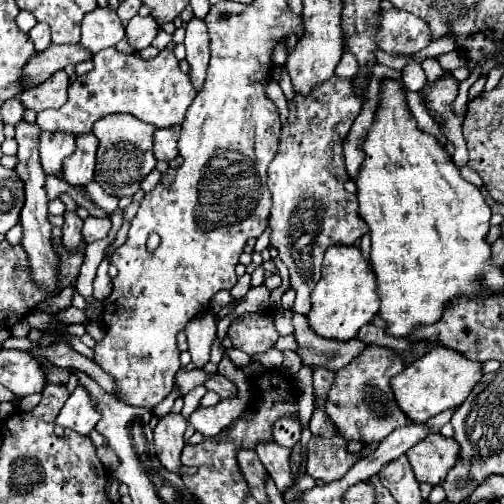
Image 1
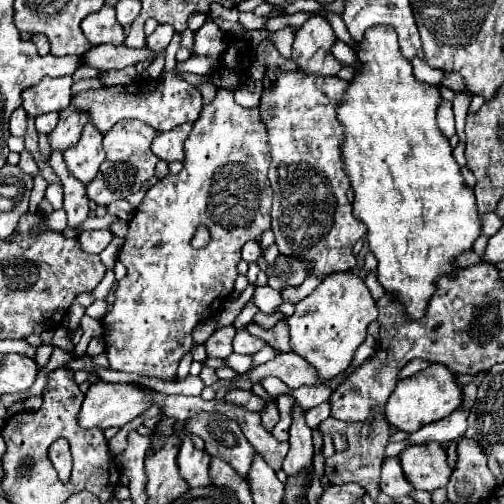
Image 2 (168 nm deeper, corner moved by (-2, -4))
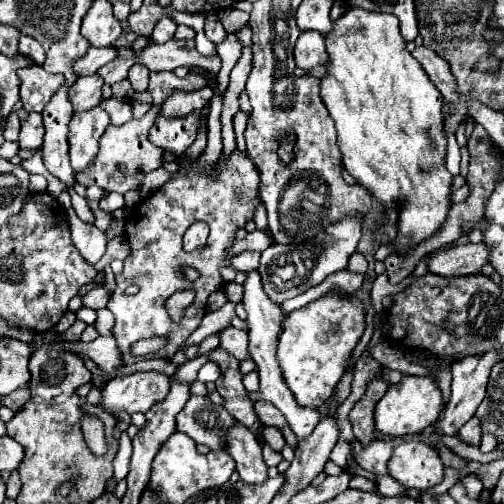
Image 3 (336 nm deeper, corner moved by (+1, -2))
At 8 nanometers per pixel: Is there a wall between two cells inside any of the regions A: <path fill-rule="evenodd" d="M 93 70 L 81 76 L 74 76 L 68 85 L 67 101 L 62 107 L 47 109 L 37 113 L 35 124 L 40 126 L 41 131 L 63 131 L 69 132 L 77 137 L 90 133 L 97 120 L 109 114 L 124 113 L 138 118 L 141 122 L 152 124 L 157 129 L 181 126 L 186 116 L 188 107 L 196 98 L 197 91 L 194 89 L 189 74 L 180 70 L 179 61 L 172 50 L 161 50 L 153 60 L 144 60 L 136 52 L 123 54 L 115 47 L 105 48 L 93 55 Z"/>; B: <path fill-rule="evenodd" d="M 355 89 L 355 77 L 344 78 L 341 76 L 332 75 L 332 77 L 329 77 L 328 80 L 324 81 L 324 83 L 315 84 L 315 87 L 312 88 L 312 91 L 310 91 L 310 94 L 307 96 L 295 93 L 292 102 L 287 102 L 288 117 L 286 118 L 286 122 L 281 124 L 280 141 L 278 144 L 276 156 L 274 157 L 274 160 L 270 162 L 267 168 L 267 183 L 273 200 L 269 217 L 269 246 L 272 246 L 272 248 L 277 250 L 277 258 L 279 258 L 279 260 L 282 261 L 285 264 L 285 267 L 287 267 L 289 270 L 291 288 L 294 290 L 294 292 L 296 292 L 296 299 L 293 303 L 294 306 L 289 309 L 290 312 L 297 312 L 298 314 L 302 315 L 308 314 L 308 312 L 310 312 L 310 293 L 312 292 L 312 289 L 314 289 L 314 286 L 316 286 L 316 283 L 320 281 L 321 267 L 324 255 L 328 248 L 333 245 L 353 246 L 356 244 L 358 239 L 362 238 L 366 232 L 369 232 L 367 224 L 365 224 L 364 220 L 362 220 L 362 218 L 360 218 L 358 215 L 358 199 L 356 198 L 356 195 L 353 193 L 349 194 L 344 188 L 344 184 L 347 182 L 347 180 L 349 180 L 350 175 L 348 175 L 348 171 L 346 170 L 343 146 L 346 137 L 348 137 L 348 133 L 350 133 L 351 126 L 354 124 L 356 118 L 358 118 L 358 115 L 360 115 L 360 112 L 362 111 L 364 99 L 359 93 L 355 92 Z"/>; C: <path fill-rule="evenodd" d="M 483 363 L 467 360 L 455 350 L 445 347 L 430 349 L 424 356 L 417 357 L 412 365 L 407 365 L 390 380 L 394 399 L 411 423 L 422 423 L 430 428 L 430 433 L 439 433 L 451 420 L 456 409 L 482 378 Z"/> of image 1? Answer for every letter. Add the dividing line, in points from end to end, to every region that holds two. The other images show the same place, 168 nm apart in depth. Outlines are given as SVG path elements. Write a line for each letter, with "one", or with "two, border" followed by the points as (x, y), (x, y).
A: one
B: one
C: two, border (456, 408), (450, 407), (445, 409), (434, 415), (426, 423)

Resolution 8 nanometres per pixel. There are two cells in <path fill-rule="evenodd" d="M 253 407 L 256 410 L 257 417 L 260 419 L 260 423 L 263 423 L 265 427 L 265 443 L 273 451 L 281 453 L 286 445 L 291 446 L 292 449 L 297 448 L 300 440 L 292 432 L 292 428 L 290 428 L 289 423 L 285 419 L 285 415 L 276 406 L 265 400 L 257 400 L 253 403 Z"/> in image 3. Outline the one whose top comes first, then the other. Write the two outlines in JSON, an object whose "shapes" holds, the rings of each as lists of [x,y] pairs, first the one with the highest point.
{"shapes":[[[[257,400],[253,403],[253,407],[256,410],[257,417],[260,419],[260,423],[263,423],[265,428],[268,426],[275,427],[280,434],[283,434],[286,445],[291,446],[292,449],[297,448],[300,440],[292,432],[292,428],[290,428],[289,423],[285,419],[285,415],[276,406],[265,400]]],[[[268,426],[264,429],[264,440],[277,453],[281,453],[283,447],[286,446],[283,434],[280,434],[279,430],[273,426]]]]}

